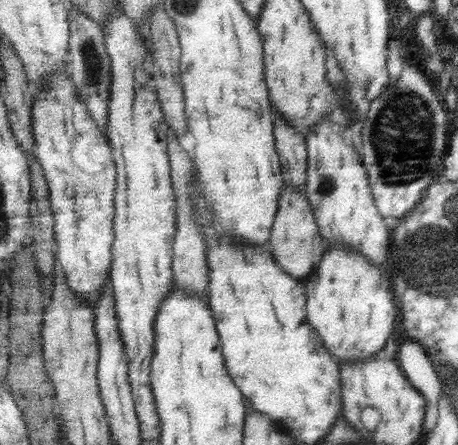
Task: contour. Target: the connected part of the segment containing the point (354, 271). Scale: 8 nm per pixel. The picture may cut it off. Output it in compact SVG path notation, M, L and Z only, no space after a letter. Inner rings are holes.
M329 244L323 260L318 267L315 267L314 274L305 280L308 318L322 338L322 347L329 349L335 360L360 361L372 357L385 348L395 328L397 306L395 306L395 296L391 292L391 284L383 284L383 282L387 282L385 267L372 263L370 258L347 245L329 246Z

